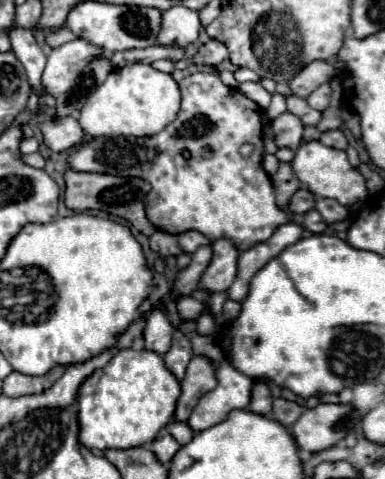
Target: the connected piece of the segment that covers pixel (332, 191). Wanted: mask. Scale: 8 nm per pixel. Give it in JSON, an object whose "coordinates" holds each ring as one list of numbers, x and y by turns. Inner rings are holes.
{"coordinates":[[304,142,300,146,300,150,296,150,294,160,290,162,296,178,314,194,320,198,334,198,344,206,352,206,356,200,364,200,366,198,366,184,362,174,350,166,348,156,344,150,336,150,336,148,328,148,320,142]]}

